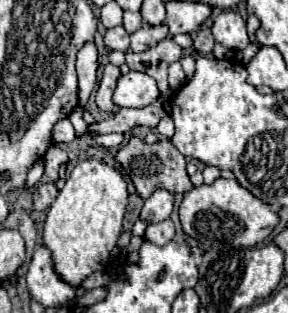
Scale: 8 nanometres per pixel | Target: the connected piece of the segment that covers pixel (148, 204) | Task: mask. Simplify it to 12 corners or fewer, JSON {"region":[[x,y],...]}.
{"region":[[156,189],[144,201],[140,219],[160,223],[170,217],[174,195]]}

